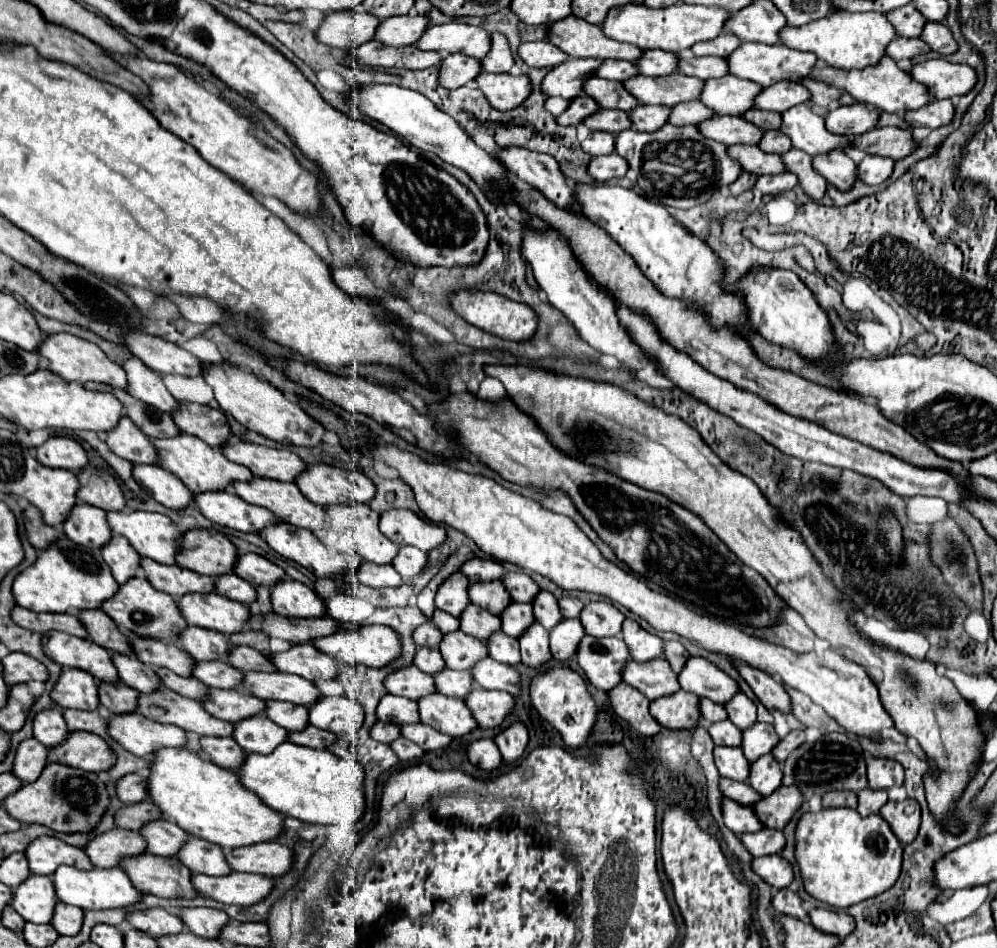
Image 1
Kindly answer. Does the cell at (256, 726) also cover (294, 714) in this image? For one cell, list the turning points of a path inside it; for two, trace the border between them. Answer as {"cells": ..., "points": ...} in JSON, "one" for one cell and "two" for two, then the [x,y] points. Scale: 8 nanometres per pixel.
{"cells":"two","points":[[264,715],[268,717],[270,721],[277,723],[278,725],[280,725],[280,727],[287,729],[289,732]]}

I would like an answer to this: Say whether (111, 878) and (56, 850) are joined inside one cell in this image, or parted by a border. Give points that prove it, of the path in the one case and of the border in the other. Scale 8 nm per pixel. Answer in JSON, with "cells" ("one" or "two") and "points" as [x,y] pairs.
{"cells":"two","points":[[51,876],[56,872],[56,869],[58,869],[58,867],[61,867],[62,865],[69,865],[82,871],[92,870],[94,867]]}

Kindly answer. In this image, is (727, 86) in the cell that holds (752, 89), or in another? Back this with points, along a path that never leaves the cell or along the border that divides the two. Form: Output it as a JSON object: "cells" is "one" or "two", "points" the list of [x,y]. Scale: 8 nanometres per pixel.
{"cells":"one","points":[[740,85]]}

